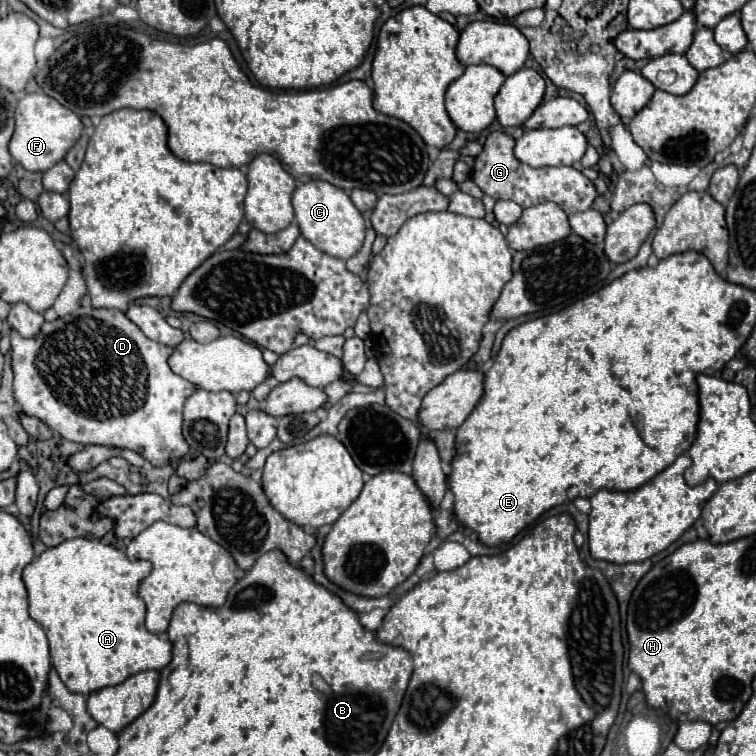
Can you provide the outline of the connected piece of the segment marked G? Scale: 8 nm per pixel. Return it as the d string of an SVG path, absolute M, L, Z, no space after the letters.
M488 133L482 153L476 157L476 163L472 167L472 181L484 191L484 195L490 195L494 199L510 199L518 203L520 207L532 207L538 203L552 201L562 207L566 215L574 215L580 211L590 209L592 201L596 199L596 189L592 181L588 181L578 169L574 167L540 167L534 169L530 165L520 163L514 157L514 137L504 133Z

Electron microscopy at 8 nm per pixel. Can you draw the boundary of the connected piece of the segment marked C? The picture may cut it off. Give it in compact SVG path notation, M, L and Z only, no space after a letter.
M310 181L300 185L292 193L292 207L296 213L296 223L300 227L302 237L306 237L320 251L346 261L352 257L364 241L364 219L360 211L350 201L348 193L326 183L326 181Z

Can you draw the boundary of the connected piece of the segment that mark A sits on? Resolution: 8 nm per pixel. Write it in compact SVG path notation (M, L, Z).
M68 539L58 547L46 549L24 569L28 589L30 617L42 625L50 643L52 665L64 685L74 693L90 695L104 687L114 687L140 671L162 671L172 657L172 645L166 637L148 633L144 627L146 603L140 599L140 581L152 571L150 561L130 561L116 547L96 539Z

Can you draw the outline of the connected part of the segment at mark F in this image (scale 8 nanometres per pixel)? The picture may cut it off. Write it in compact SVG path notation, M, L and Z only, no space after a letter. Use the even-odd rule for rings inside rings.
M28 93L18 101L16 107L16 129L10 139L10 155L28 171L46 171L64 159L68 149L82 135L80 117L68 107L60 105L56 99L46 93Z

